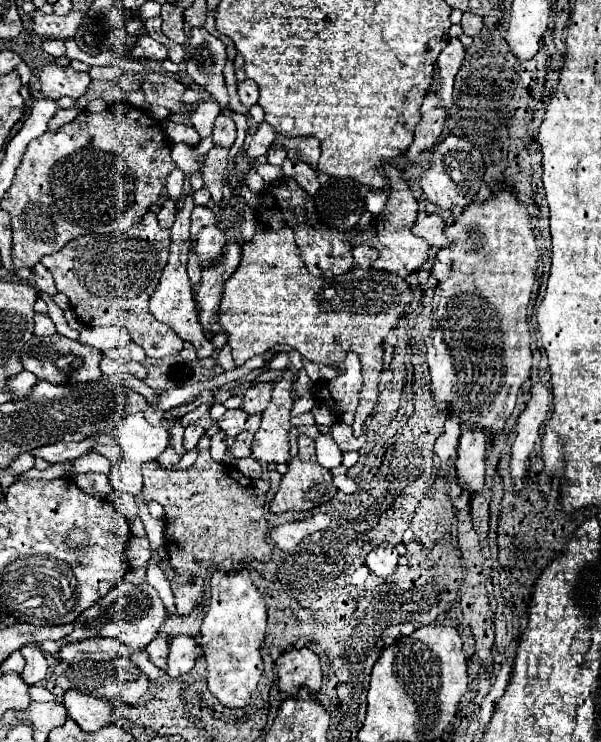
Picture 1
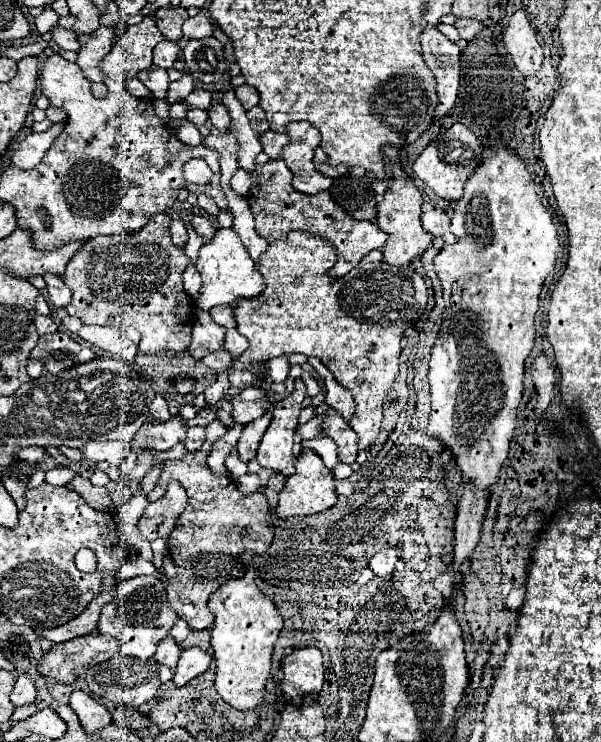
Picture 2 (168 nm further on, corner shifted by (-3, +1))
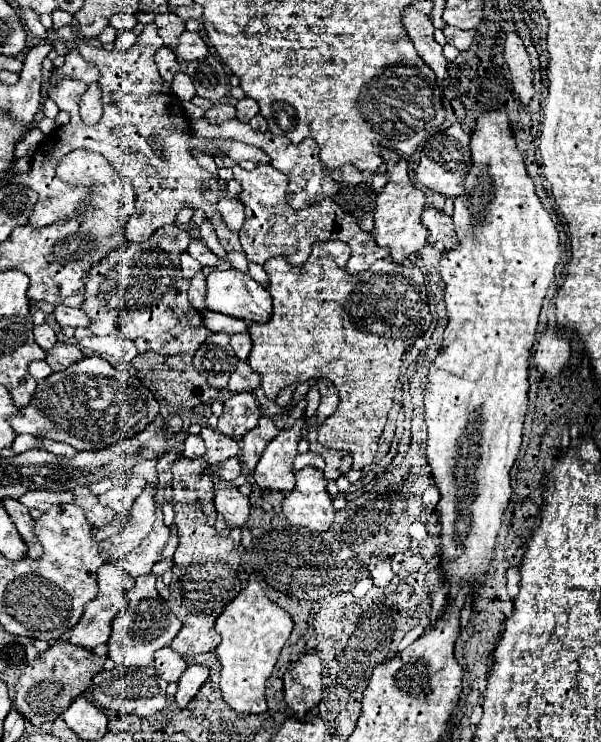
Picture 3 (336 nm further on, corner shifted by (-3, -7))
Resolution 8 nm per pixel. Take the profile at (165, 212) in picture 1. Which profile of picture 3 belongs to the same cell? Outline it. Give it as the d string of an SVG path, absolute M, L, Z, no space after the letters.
M184 253L184 255L182 255L182 273L184 273L184 279L186 279L186 281L192 281L192 277L194 277L198 271L202 271L202 265L200 265L198 261L194 261L188 253Z

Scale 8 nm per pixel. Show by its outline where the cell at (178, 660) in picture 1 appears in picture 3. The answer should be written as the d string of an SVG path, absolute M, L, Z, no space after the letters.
M190 665L184 671L184 675L178 681L178 693L176 693L176 703L180 709L184 709L190 703L190 699L196 697L196 693L200 691L208 675L210 675L210 669L204 665Z

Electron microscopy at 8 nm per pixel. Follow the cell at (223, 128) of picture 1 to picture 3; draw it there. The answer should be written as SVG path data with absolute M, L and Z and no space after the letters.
M218 103L218 105L214 105L212 109L206 111L206 119L208 119L208 123L212 123L212 125L224 123L224 121L234 119L234 117L236 117L234 105L222 105L222 103Z

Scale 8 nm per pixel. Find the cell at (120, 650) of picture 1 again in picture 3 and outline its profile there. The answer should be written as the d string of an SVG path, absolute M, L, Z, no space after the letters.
M56 641L48 651L40 653L26 671L22 671L22 677L18 677L14 709L18 709L18 713L32 725L54 723L54 719L58 719L60 713L64 713L66 707L92 685L92 677L102 671L102 665L104 657L94 651L66 641Z

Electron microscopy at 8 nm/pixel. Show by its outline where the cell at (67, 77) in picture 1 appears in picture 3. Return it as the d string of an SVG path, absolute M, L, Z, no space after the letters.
M154 23L146 25L144 31L138 35L138 41L126 51L126 53L116 53L116 51L104 51L104 49L96 49L92 43L84 43L84 41L76 41L74 37L74 27L72 25L66 25L62 29L50 29L48 30L48 39L51 41L68 41L76 43L78 52L89 62L94 63L96 69L100 71L100 89L102 89L102 101L104 101L104 115L102 119L90 127L90 125L84 125L82 119L80 119L80 113L78 113L78 103L80 103L80 97L84 95L84 91L88 89L86 83L82 81L76 81L76 79L60 79L58 87L48 89L48 97L66 113L70 113L70 123L68 125L62 125L62 127L56 127L50 135L44 137L44 141L38 145L34 157L32 157L32 167L26 175L14 175L14 183L22 183L22 185L28 185L30 189L38 191L38 203L34 207L34 213L30 215L30 225L34 227L46 227L46 225L52 225L56 221L62 221L62 219L70 219L74 217L76 213L84 211L86 209L86 201L88 201L88 193L82 189L82 187L72 187L72 185L66 185L62 183L54 169L58 165L58 161L74 151L74 149L90 149L90 151L96 151L100 155L104 155L112 167L116 167L116 171L126 177L134 189L134 202L135 211L134 215L130 217L128 225L126 225L126 235L128 235L128 241L146 241L150 239L150 235L154 231L158 231L160 227L168 225L168 223L174 223L176 219L176 213L184 207L188 209L200 209L204 211L206 219L212 223L218 239L220 239L220 245L228 251L228 257L230 257L230 263L234 269L242 271L242 273L248 273L248 259L240 247L240 239L238 239L238 233L232 233L228 231L228 227L224 225L224 221L220 219L218 215L218 209L216 209L216 203L218 203L218 183L214 179L212 173L204 171L198 163L196 163L196 157L192 155L194 151L200 151L200 153L206 153L206 155L218 155L218 157L224 157L226 151L212 145L208 139L200 139L196 135L192 135L190 131L190 119L184 115L184 109L182 109L182 103L178 101L178 97L170 91L170 85L160 77L158 73L158 67L154 63L154 53L164 45L162 39L158 37L156 33L156 27Z

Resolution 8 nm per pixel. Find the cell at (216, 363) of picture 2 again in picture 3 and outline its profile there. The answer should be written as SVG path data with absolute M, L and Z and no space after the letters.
M240 361L240 363L236 365L234 375L230 377L228 391L230 391L230 393L242 393L242 391L254 391L256 387L260 387L260 375L254 373L248 363Z

